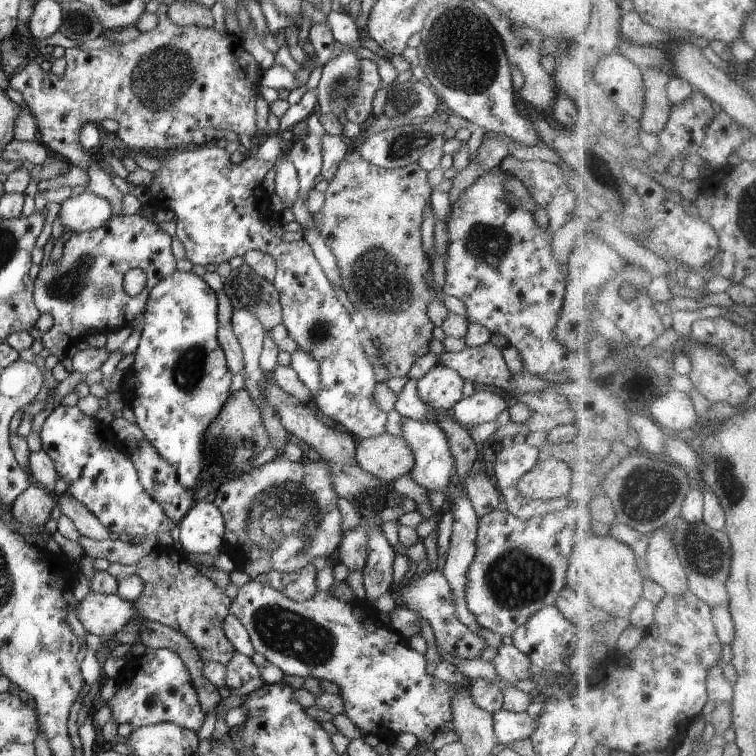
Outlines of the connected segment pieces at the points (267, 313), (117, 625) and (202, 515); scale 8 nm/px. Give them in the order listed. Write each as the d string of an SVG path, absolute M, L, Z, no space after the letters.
M243 264L232 269L223 284L223 291L231 300L233 308L250 310L266 332L282 323L278 290L272 282L256 274L250 266Z
M88 592L80 601L76 614L87 633L103 637L115 636L134 618L135 606L120 596Z
M199 500L177 524L184 552L206 554L224 547L224 519L213 502Z

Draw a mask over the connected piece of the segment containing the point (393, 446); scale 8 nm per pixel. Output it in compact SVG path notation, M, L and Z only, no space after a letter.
M388 431L362 439L357 444L355 460L362 470L386 484L408 475L415 464L414 454L406 440Z

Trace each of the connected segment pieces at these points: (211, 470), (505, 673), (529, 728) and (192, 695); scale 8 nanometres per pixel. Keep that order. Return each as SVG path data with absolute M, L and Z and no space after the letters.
M242 388L230 394L230 398L226 400L218 418L214 418L210 422L210 426L204 432L204 444L202 450L202 479L201 485L210 486L211 482L221 479L236 478L246 474L252 466L250 465L260 452L268 448L270 445L270 437L266 432L266 427L262 422L262 415L259 406L256 405L246 388Z
M513 644L497 648L498 654L491 660L496 674L508 685L515 685L519 680L534 678L534 668L530 658L520 652Z
M502 708L493 714L493 728L498 743L510 744L519 740L528 740L538 728L538 720L531 718L528 712L512 712Z
M148 649L134 663L132 674L122 682L108 706L116 724L132 724L134 728L162 722L174 722L182 728L198 732L204 725L206 713L202 710L197 692L192 686L190 672L184 661L171 649Z

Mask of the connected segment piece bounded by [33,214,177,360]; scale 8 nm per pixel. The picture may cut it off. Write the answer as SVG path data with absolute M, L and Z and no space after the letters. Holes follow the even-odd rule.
M138 214L111 216L104 226L99 226L96 230L72 234L63 244L62 250L63 254L58 262L46 262L46 266L41 266L38 276L33 281L36 308L41 314L50 314L54 320L53 327L44 332L41 342L52 355L61 356L60 360L71 354L74 344L79 340L85 340L86 334L92 330L110 333L126 326L133 328L138 314L145 311L150 290L162 278L170 276L176 270L177 259L172 253L172 237L154 224L151 217L141 217ZM130 268L140 268L148 274L146 288L138 296L128 296L123 287L123 276Z

